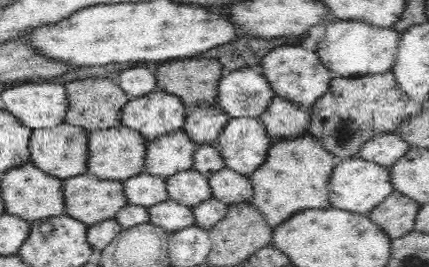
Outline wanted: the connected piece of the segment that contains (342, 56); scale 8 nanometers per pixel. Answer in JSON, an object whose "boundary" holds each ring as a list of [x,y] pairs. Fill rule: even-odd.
{"boundary":[[[331,20],[326,25],[324,37],[318,42],[316,53],[321,63],[335,76],[379,75],[393,67],[400,35],[392,28],[377,27],[363,21]]]}

